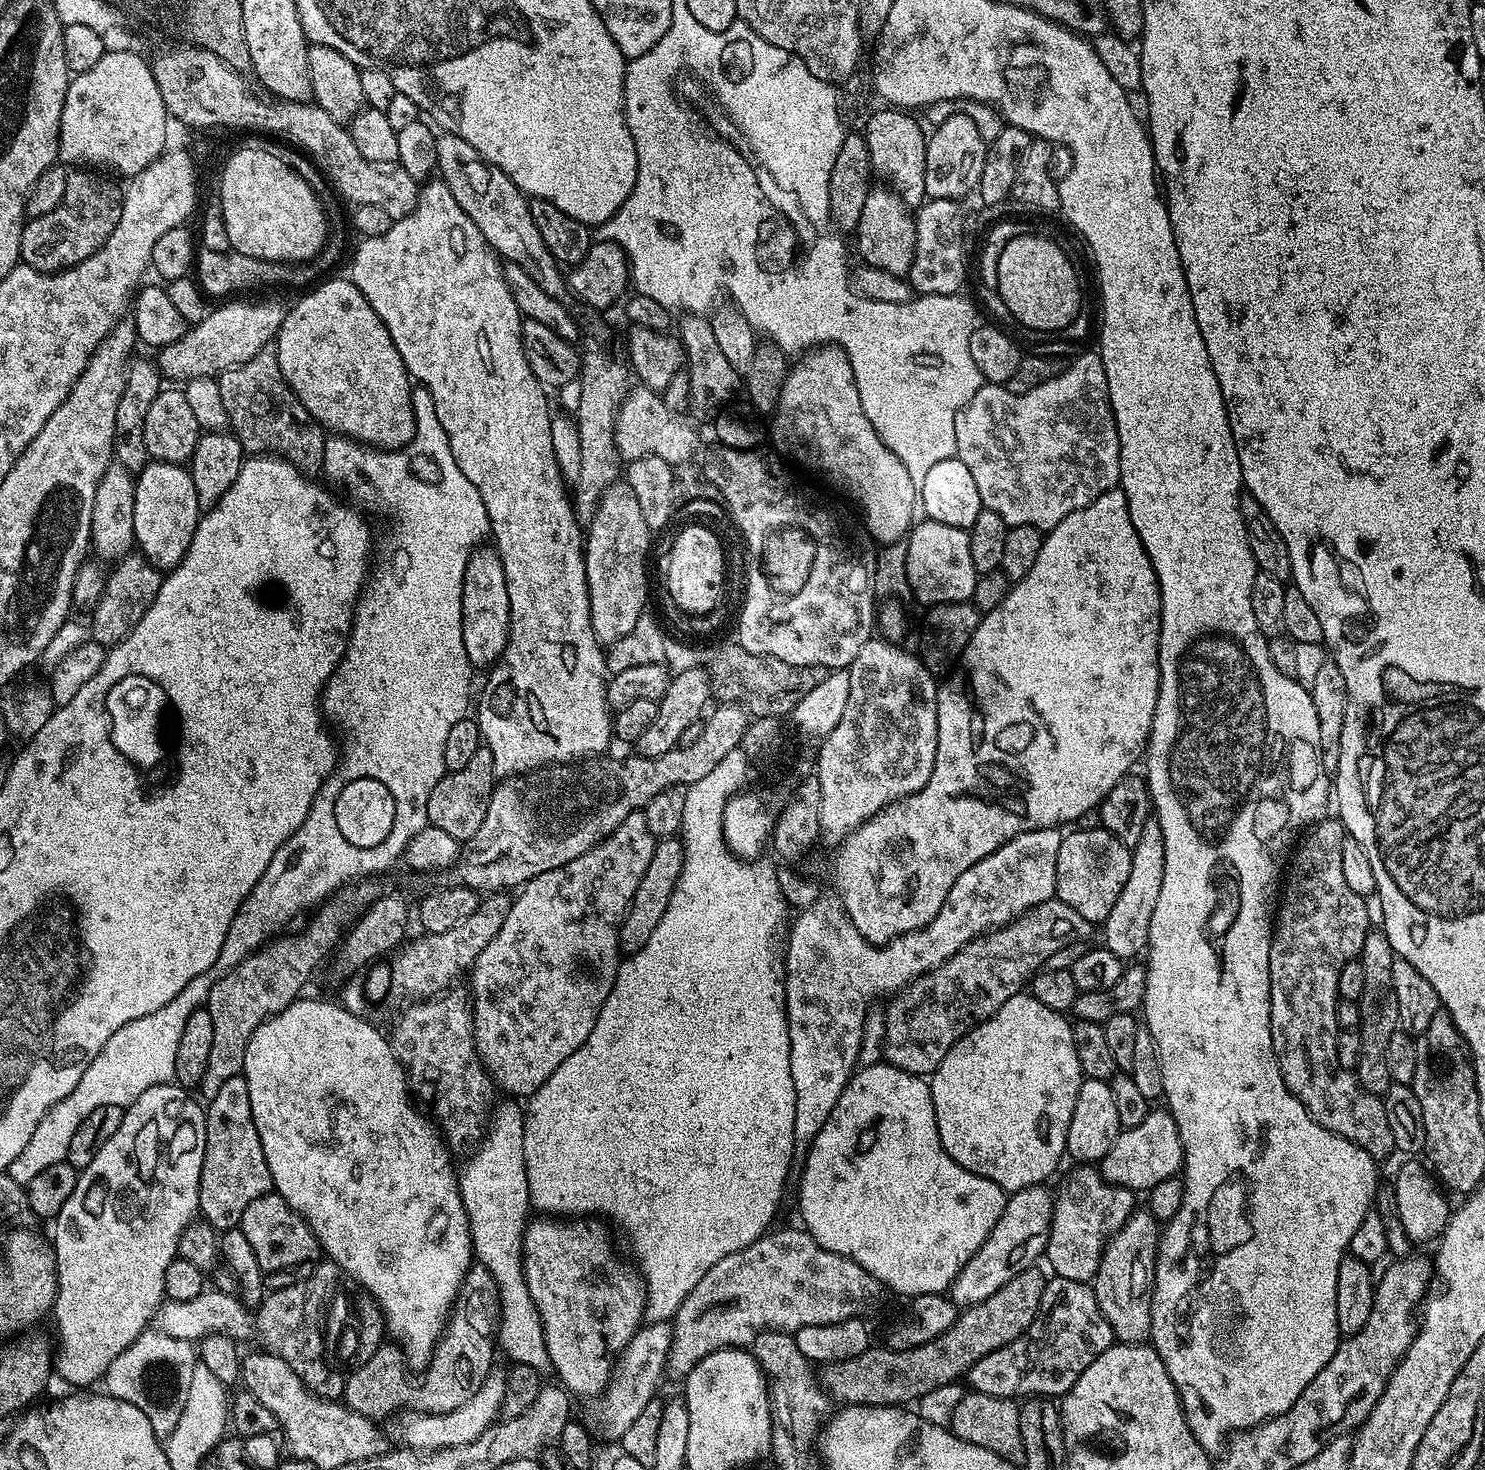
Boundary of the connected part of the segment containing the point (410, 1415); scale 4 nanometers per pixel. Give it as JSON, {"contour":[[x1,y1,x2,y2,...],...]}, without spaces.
{"contour":[[493,1370,488,1373,486,1382,478,1390,478,1394,474,1394,470,1398,470,1402,466,1402,458,1410,446,1414,426,1414,425,1412,405,1410,391,1421,391,1423,393,1422,393,1433,391,1432,391,1435,394,1440,394,1435,396,1435,396,1440,400,1443,397,1445,421,1454,436,1452,439,1448,453,1448,454,1446,469,1444,474,1442,474,1438,481,1436,491,1424,497,1423,498,1417,501,1415,503,1398,506,1392,507,1379,505,1373]]}

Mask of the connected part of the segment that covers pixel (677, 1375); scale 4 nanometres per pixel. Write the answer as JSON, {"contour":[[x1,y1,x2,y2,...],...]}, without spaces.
{"contour":[[799,1227,796,1228,784,1228,781,1232,776,1232,777,1230,769,1231,757,1238,750,1246,738,1250,738,1254,726,1254,726,1258,722,1258,722,1262,714,1262,714,1266,710,1266,710,1270,706,1270,706,1274,702,1274,702,1282,698,1282,698,1286,694,1286,694,1290,690,1290,690,1294,686,1294,682,1306,677,1310,674,1317,672,1345,668,1351,668,1366,666,1369,667,1375,671,1379,673,1376,676,1382,683,1381,684,1377,690,1374,690,1370,694,1370,694,1366,698,1366,698,1362,702,1362,702,1358,706,1358,706,1354,714,1354,714,1350,722,1350,723,1348,744,1348,751,1345,752,1340,760,1332,771,1330,773,1332,795,1334,798,1330,802,1330,802,1326,824,1326,826,1322,842,1322,843,1320,864,1318,867,1317,867,1312,872,1312,879,1306,882,1285,865,1268,858,1266,858,1262,854,1262,850,1258,842,1258,842,1254,834,1254,830,1250,826,1250,809,1232,805,1232]]}

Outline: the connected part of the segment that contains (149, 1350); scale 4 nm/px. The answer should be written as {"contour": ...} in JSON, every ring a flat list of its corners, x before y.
{"contour":[[146,1330,118,1358,114,1358,102,1381,103,1391,142,1410,154,1434,166,1438,174,1426,178,1426,197,1362,198,1352,193,1341,170,1338,170,1334]]}

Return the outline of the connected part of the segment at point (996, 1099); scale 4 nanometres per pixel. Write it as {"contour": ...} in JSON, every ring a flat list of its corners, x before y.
{"contour":[[1030,994,1010,998,990,1019,985,1020,983,1024,977,1024,972,1031,967,1032,948,1051,946,1058,942,1058,942,1062,932,1073,930,1087,934,1102,934,1118,938,1126,938,1138,946,1150,946,1154,950,1154,950,1158,954,1158,954,1162,958,1162,958,1166,970,1170,975,1176,981,1176,994,1182,998,1187,1004,1189,1005,1193,1011,1194,1035,1184,1044,1184,1055,1174,1060,1159,1065,1159,1070,1118,1074,1118,1074,1102,1078,1102,1078,1090,1085,1078,1082,1066,1078,1062,1078,1050,1074,1046,1074,1034,1069,1017,1065,1013,1050,1010,1050,1006,1042,1006,1042,1002,1038,1002,1038,998,1034,998]]}

